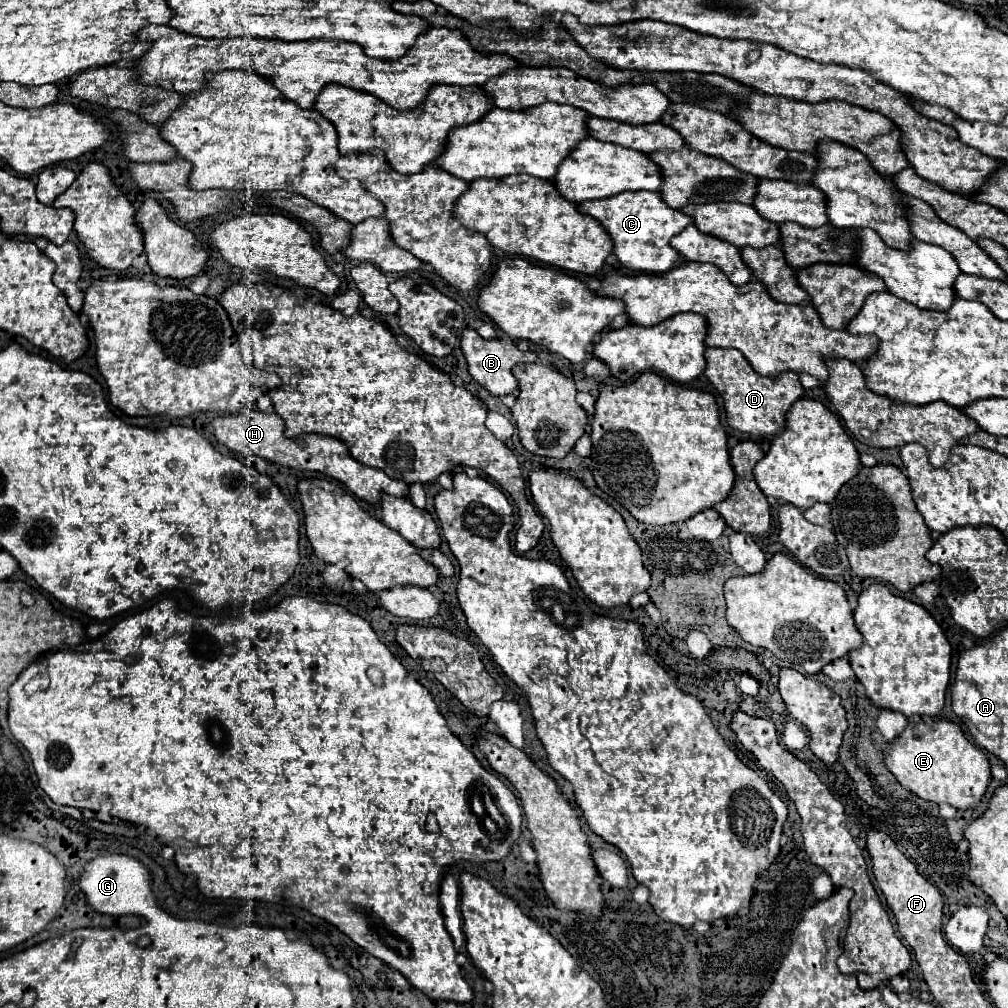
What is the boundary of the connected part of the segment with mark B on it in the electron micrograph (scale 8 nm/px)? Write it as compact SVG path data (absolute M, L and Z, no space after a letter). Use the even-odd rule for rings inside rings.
M464 329L460 347L468 361L468 371L470 371L472 379L478 381L492 395L508 395L518 389L518 381L512 375L512 367L516 363L524 361L524 353L514 343L506 343L500 339L482 339L474 329Z

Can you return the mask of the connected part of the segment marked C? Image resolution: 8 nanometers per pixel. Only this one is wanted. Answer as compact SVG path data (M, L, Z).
M626 191L606 199L586 201L578 205L578 211L590 215L606 229L614 243L614 255L624 267L644 273L670 271L680 259L678 251L670 247L670 239L694 223L688 215L670 209L656 191Z

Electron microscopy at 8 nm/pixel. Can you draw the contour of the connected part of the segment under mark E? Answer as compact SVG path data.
M950 719L908 723L906 729L890 741L884 765L892 771L898 783L914 795L932 803L948 803L956 809L970 809L972 805L978 805L990 783L988 757L976 749L966 739L960 725Z

